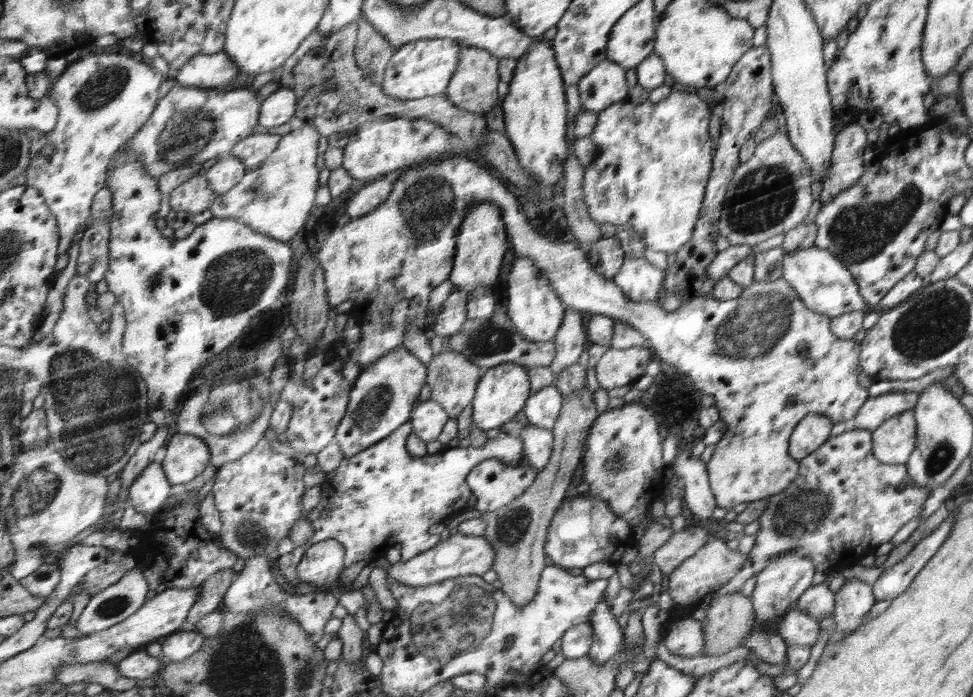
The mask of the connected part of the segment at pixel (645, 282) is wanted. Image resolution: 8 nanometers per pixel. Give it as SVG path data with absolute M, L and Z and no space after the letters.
M625 258L613 280L630 300L656 302L665 282L665 270L645 258Z

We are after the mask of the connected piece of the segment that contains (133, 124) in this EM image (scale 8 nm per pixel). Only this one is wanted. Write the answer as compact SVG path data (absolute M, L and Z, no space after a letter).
M126 51L118 54L85 54L78 61L70 63L66 73L52 86L49 93L49 98L61 109L57 128L48 134L33 128L26 130L32 140L32 165L28 167L26 174L27 185L38 188L46 196L47 203L58 218L62 236L59 251L62 256L68 254L74 238L78 236L78 230L86 226L88 218L93 216L94 202L107 186L114 155L145 127L157 111L162 100L160 88L166 78L150 61L142 60L139 55L131 55Z

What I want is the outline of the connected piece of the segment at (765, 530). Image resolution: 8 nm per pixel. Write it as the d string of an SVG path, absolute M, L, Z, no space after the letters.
M853 429L835 437L830 437L821 444L813 454L805 456L800 461L800 474L786 487L786 490L770 495L766 499L768 505L762 511L760 529L755 535L754 547L746 558L744 567L736 576L716 591L713 599L738 593L744 587L744 582L756 577L776 559L797 552L808 557L826 576L841 573L846 566L858 565L868 554L875 554L877 548L892 541L892 536L914 516L920 514L922 504L928 498L928 488L910 484L910 475L906 463L901 465L885 465L873 455L873 433L866 429Z

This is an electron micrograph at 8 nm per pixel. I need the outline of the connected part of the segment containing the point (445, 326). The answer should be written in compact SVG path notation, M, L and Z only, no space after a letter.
M454 285L452 294L436 314L432 335L443 336L446 340L460 333L462 324L468 319L468 302L469 293Z

